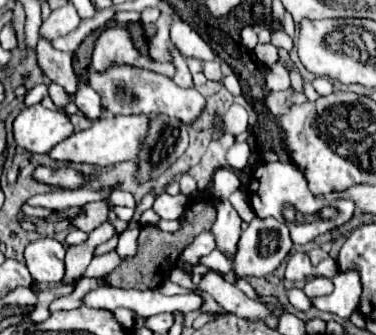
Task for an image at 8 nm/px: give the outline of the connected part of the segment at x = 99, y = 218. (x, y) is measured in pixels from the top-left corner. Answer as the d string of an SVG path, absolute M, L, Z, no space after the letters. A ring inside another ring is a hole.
M105 200L93 202L93 204L85 204L83 210L85 212L81 216L73 218L73 224L75 224L75 228L79 228L81 232L87 232L87 234L93 232L97 226L101 226L107 220L107 212L109 212Z

